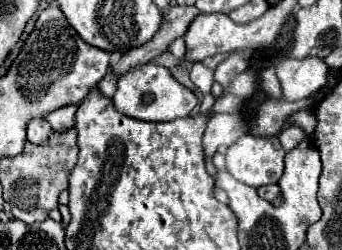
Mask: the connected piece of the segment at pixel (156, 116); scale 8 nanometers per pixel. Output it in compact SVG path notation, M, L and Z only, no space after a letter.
M148 63L138 69L132 69L130 73L118 79L112 103L120 113L140 121L172 121L178 117L188 117L192 109L198 105L198 97L188 87L178 83L168 73L168 69Z

